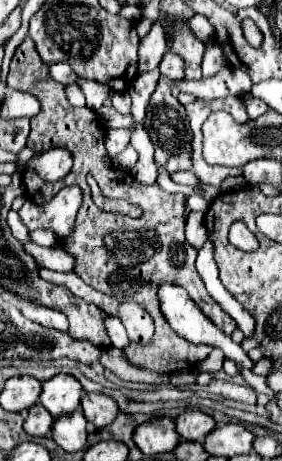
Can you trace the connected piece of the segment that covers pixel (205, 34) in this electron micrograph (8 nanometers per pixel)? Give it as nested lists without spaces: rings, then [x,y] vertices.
[[[203,16],[191,18],[189,24],[191,24],[191,30],[195,32],[197,38],[201,38],[201,40],[211,40],[211,38],[213,38],[213,26],[211,26],[209,20],[205,20]]]

